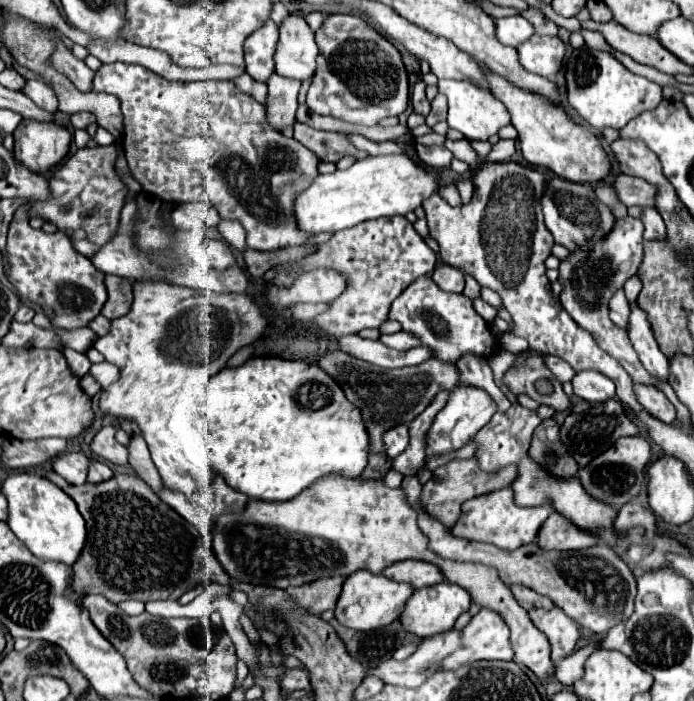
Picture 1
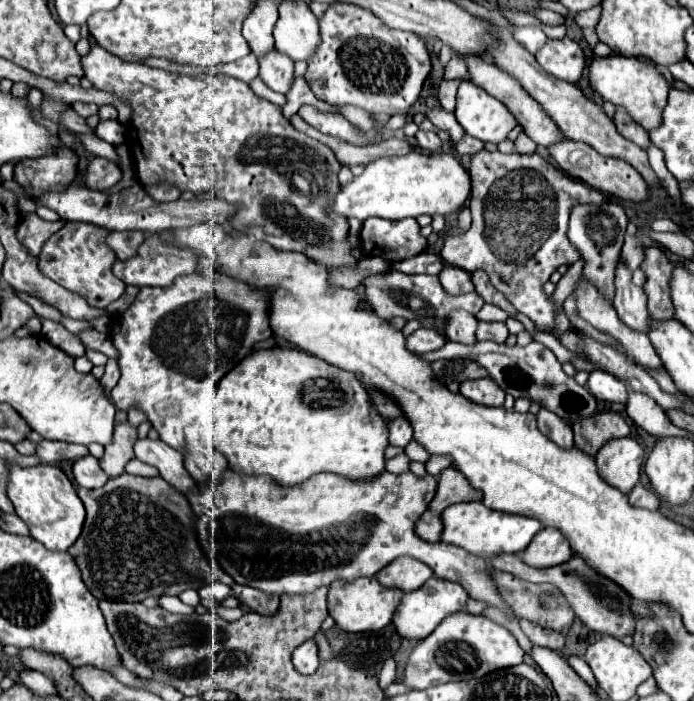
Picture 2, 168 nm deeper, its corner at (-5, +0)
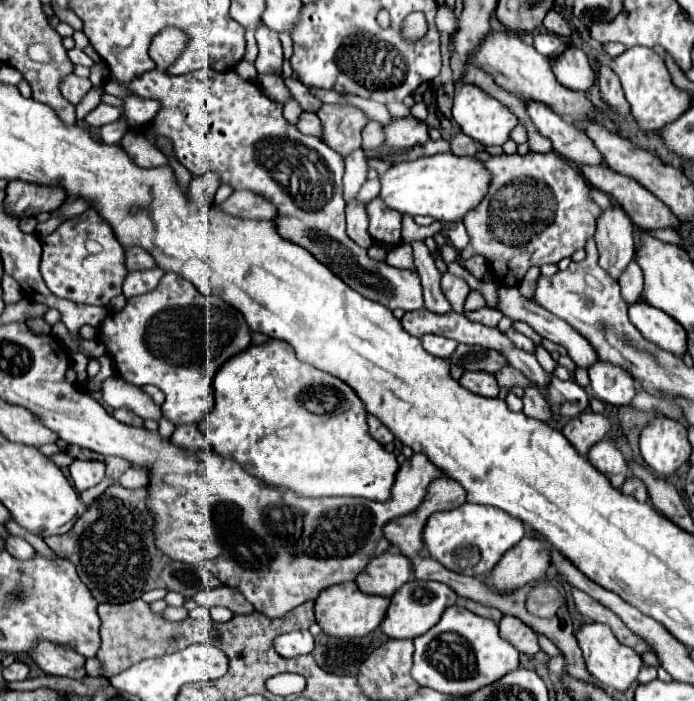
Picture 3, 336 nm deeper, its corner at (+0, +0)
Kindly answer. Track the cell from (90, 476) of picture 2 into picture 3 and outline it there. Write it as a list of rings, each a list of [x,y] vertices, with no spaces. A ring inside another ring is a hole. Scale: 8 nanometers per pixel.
[[[74,460],[70,464],[72,482],[78,492],[84,492],[96,486],[104,478],[104,472],[106,472],[106,466],[100,460]]]

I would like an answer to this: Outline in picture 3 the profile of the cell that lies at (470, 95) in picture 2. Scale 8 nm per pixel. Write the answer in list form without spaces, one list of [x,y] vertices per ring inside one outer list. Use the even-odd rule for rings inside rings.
[[[462,84],[456,88],[452,116],[466,136],[474,138],[476,142],[480,142],[484,146],[502,146],[508,140],[510,130],[518,124],[514,114],[502,102],[498,102],[496,98],[492,98],[490,94],[486,94],[484,90],[480,90],[474,84]]]

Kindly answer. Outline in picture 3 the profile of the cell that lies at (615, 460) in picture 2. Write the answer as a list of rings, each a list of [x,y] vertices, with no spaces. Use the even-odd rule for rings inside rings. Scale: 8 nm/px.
[[[614,440],[596,442],[586,458],[594,468],[598,468],[610,480],[614,488],[620,488],[628,478],[628,458]]]

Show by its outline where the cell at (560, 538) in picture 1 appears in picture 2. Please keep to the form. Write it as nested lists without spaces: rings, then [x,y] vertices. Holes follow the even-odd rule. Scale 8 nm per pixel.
[[[543,528],[539,534],[535,534],[531,546],[527,546],[527,550],[521,554],[523,562],[535,568],[557,566],[571,560],[571,556],[569,542],[557,528]]]

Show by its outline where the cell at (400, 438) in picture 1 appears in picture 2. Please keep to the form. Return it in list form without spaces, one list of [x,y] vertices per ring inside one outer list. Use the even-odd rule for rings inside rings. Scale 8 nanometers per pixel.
[[[393,418],[387,420],[387,428],[389,428],[389,444],[391,446],[407,446],[413,438],[413,428],[405,418]]]

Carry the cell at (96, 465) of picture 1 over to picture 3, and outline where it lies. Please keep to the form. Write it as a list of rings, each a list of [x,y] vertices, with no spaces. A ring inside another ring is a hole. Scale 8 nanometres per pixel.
[[[120,408],[120,410],[114,410],[114,414],[112,414],[116,420],[120,420],[120,422],[124,422],[124,424],[130,424],[130,426],[136,426],[136,428],[142,428],[144,426],[144,420],[140,418],[140,416],[136,416],[134,412],[130,412],[130,410],[126,410],[126,408]]]

